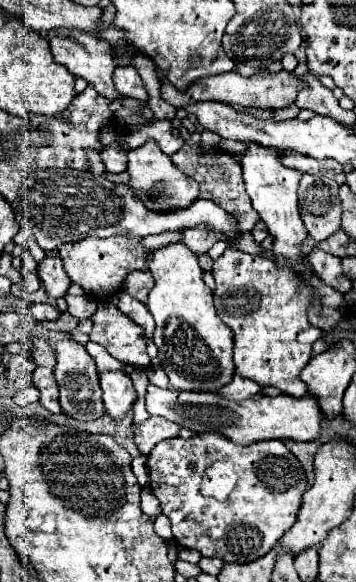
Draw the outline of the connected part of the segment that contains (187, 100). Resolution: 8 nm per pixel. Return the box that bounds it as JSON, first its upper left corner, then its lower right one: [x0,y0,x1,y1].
[158,70,302,110]

